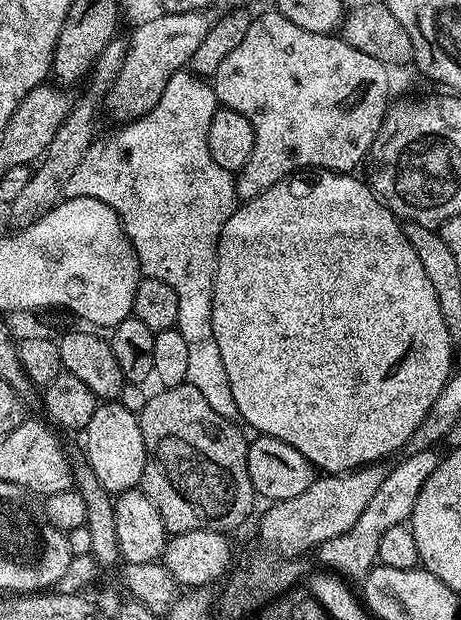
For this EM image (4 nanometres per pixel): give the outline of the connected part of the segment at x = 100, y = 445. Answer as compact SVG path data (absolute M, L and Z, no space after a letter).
M108 400L97 405L90 424L83 431L84 450L88 453L86 465L98 476L98 484L115 496L135 490L140 486L146 464L146 444L142 440L142 428L137 414L130 412L119 400Z

